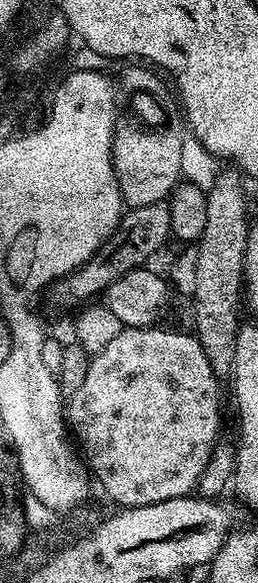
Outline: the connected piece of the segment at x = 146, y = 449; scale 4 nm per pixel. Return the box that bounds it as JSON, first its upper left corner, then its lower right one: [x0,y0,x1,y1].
[67,325,221,507]

